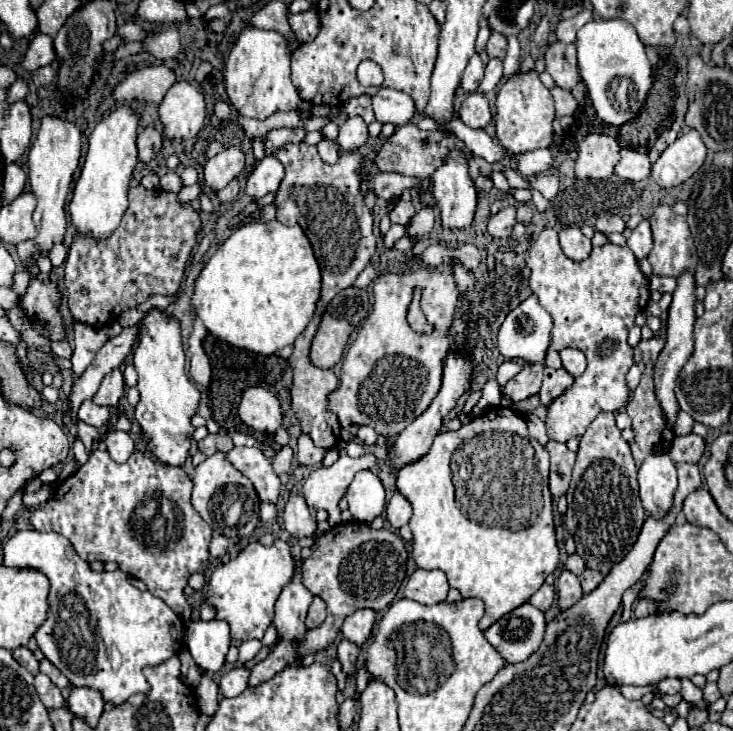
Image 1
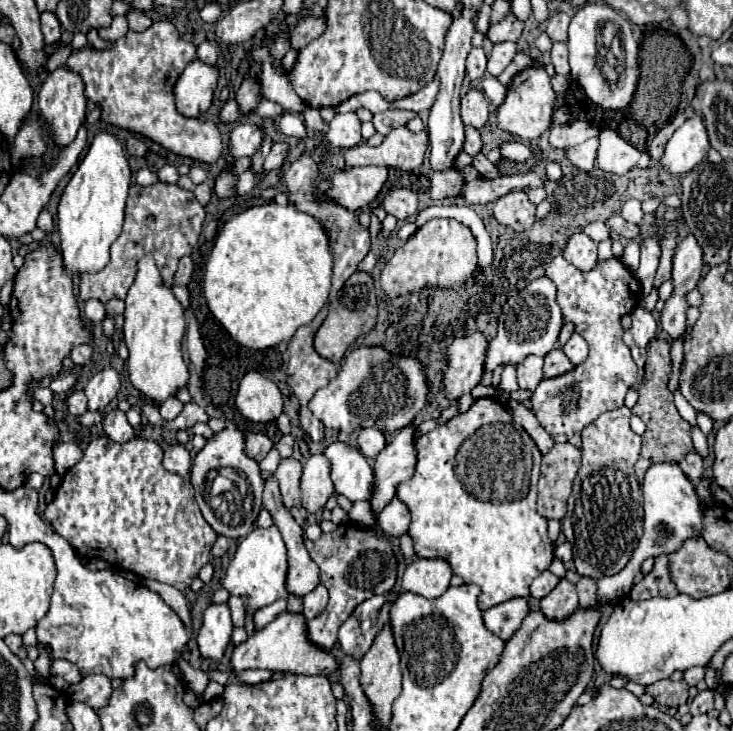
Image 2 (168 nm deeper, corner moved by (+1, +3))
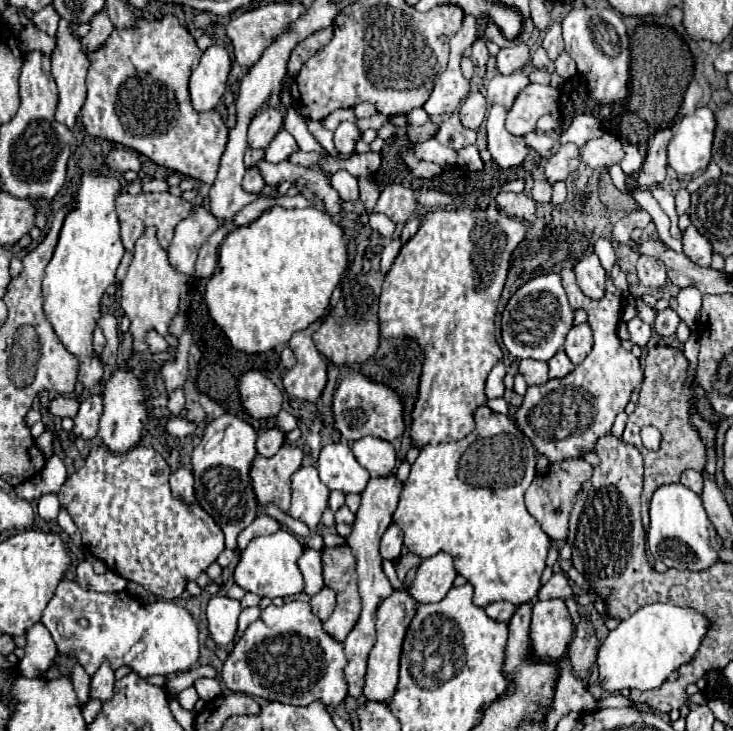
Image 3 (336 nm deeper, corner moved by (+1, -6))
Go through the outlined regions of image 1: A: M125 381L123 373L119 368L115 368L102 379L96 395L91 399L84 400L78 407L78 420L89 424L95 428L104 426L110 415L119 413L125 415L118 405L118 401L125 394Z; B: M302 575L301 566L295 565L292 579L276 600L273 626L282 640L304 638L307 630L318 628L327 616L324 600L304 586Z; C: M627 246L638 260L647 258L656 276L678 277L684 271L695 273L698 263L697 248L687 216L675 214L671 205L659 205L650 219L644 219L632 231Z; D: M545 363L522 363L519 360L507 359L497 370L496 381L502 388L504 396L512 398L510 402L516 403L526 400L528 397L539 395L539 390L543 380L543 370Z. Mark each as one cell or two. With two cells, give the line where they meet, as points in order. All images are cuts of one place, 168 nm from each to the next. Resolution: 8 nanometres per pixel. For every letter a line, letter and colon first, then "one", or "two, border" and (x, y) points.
A: two, border (90, 399), (97, 405), (116, 407)
B: two, border (315, 595), (311, 599), (305, 615), (304, 625), (307, 629)
C: two, border (649, 219), (653, 242), (647, 257)
D: two, border (522, 363), (521, 368), (502, 388)

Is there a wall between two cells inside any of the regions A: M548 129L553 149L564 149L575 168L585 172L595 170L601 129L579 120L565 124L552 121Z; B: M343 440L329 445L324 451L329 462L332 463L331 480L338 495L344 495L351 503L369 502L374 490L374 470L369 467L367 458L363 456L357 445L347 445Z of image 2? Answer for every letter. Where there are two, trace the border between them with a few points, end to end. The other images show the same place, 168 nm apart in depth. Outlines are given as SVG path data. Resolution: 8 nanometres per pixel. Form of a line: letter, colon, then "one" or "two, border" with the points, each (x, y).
A: two, border (597, 136), (591, 136), (565, 150)
B: one

